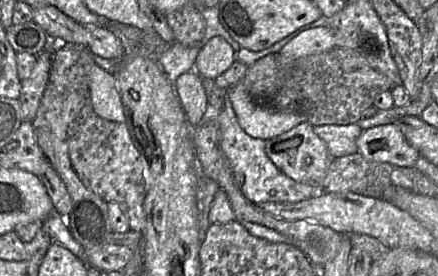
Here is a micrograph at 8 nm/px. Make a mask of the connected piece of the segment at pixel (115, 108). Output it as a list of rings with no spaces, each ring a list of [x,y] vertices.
[[[89,53],[84,56],[89,66],[89,89],[95,113],[103,119],[123,123],[123,104],[114,75],[97,66]]]

